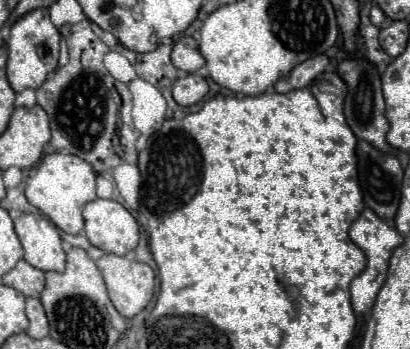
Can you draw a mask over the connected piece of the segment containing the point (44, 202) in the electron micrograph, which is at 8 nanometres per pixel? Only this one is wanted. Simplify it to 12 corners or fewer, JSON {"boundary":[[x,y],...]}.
{"boundary":[[47,154],[27,200],[59,230],[79,234],[95,200],[95,170],[73,154]]}

